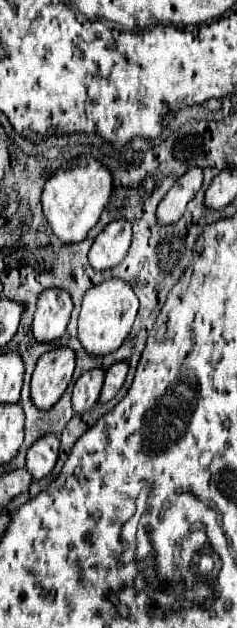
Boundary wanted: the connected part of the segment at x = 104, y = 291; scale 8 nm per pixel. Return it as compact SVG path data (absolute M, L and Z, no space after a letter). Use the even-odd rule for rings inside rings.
M109 279L99 285L93 285L85 293L81 313L79 313L79 341L85 347L85 351L93 353L95 357L115 353L131 333L131 327L133 327L133 321L137 315L137 307L139 307L139 301L137 301L131 285L127 285L125 281Z

